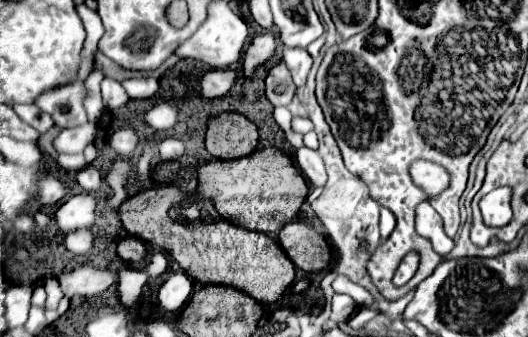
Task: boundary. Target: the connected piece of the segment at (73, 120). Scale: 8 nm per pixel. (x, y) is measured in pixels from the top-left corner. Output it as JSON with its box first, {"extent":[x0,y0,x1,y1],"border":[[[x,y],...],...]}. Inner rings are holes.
{"extent":[36,80,86,128],"border":[[[80,80],[70,82],[70,86],[58,86],[56,90],[46,90],[36,98],[36,106],[50,114],[56,126],[70,128],[70,126],[80,126],[86,122],[86,110],[84,110],[84,100],[86,88]]]}

